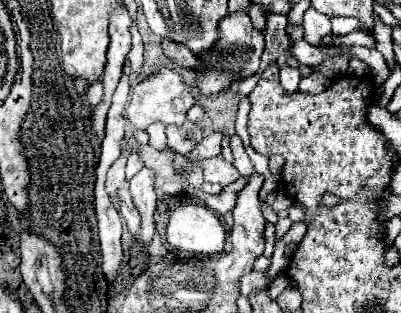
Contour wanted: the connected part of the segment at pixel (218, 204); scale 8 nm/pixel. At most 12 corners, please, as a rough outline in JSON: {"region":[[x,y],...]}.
{"region":[[238,178],[218,195],[196,190],[198,198],[216,214],[232,210],[236,192],[246,180]]}

